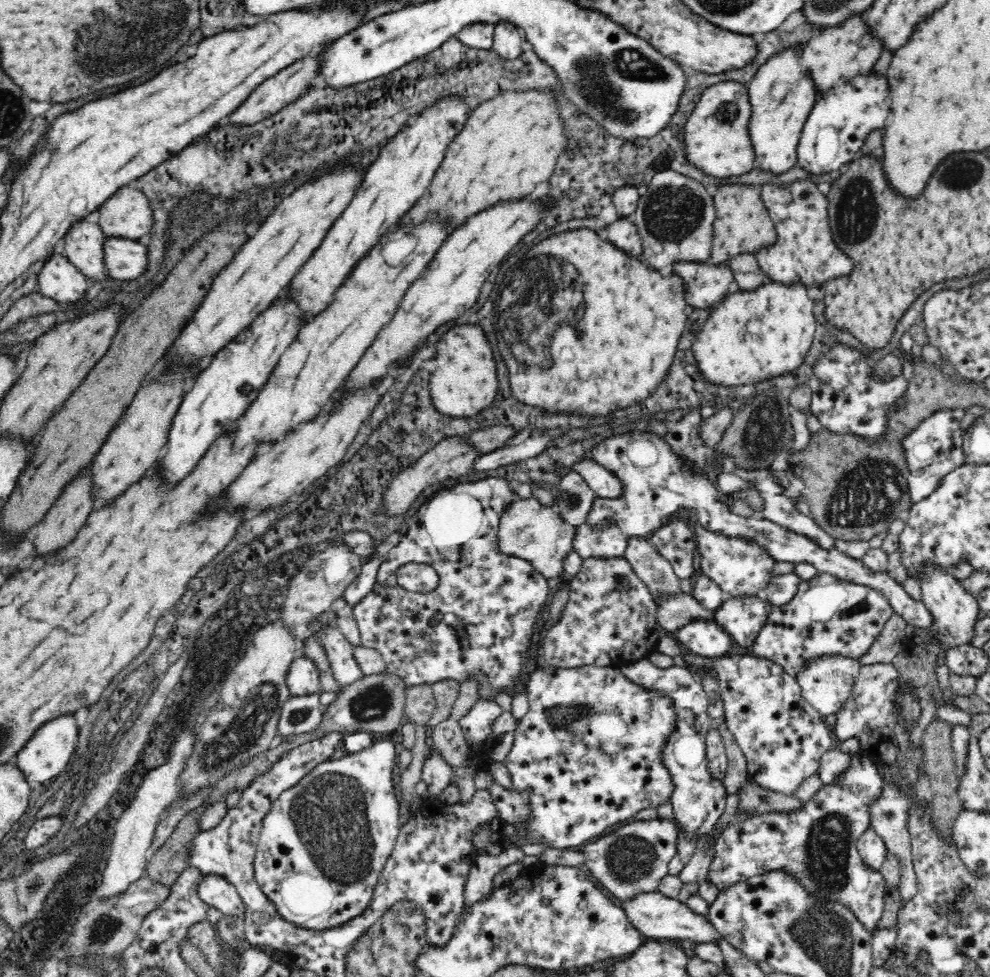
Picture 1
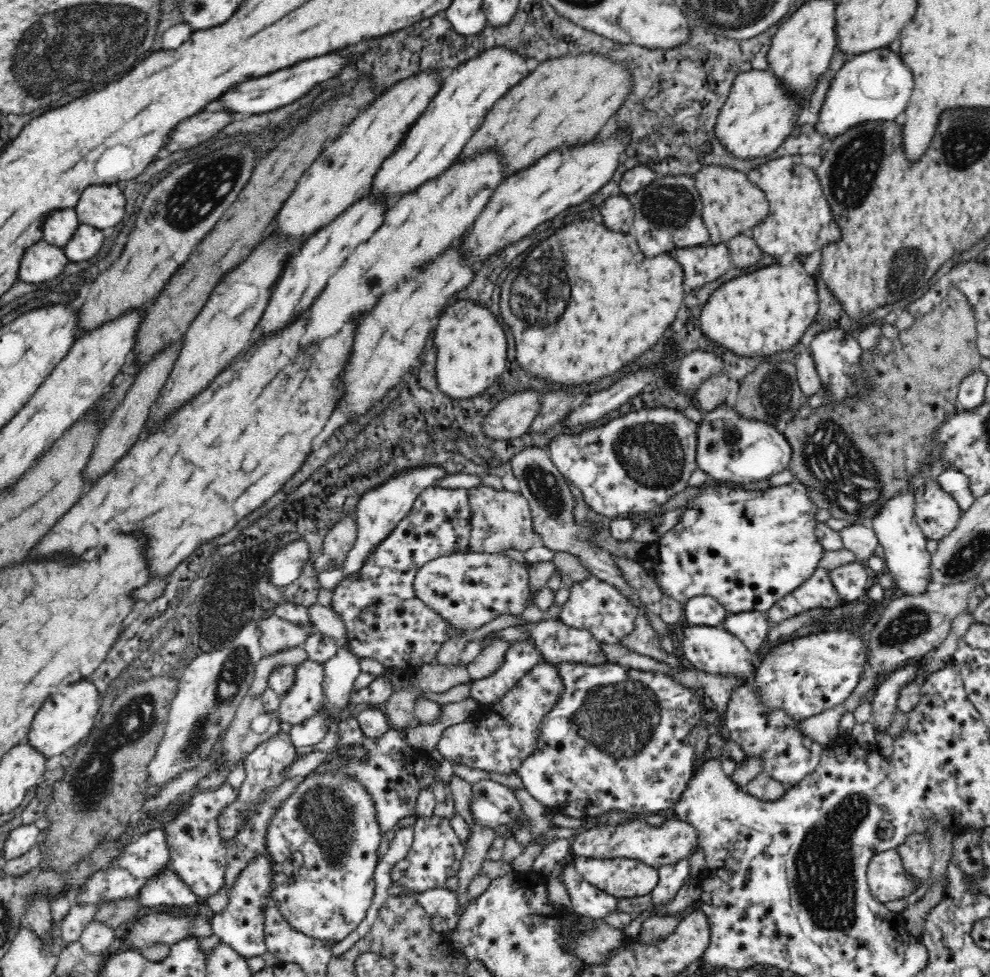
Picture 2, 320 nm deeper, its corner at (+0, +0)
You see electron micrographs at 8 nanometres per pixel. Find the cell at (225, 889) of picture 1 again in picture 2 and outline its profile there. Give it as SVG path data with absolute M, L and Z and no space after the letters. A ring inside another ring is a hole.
M224 780L216 788L200 790L196 792L186 806L176 810L172 820L168 820L162 828L166 837L166 847L170 853L171 869L190 887L190 890L199 898L216 894L220 886L225 882L225 870L227 867L226 842L220 836L219 818L223 810L230 806L236 799L239 788L234 788L227 780Z

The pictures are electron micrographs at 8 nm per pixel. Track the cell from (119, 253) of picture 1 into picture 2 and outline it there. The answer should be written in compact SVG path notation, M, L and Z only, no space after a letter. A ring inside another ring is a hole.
M80 224L76 226L72 238L68 238L68 242L64 242L61 248L68 261L80 262L98 256L102 244L104 233L100 229Z

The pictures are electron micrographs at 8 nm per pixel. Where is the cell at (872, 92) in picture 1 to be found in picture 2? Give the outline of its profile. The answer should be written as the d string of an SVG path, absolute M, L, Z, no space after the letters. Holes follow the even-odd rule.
M890 47L848 57L844 65L836 72L830 84L828 94L818 117L818 133L830 136L844 135L856 124L868 120L894 120L904 112L914 90L912 72L904 66L898 52Z

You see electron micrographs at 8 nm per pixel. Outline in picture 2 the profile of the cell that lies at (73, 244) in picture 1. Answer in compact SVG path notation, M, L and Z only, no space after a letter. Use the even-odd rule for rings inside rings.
M74 209L54 210L46 214L42 222L42 238L54 246L62 247L68 238L72 238L76 226L80 224Z

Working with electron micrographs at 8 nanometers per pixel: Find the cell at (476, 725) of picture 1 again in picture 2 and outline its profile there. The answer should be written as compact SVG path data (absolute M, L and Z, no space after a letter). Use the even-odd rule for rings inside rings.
M513 641L502 666L496 668L496 672L490 673L486 678L473 680L471 698L477 703L491 705L510 688L516 687L524 674L542 662L536 643Z

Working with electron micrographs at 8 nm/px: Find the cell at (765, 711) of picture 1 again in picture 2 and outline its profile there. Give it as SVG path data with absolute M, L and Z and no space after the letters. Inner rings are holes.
M748 682L740 685L732 692L725 712L725 727L730 734L729 738L744 749L746 754L743 759L761 755L766 757L763 771L772 778L785 783L786 786L793 786L818 767L823 756L824 746L804 737L796 729L797 722L788 717L784 711L766 709L764 705L760 705L756 699L757 692L751 684L752 682Z

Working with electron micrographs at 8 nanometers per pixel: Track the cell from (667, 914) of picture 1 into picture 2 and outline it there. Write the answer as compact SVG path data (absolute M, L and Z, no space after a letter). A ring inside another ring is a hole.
M574 865L560 866L558 878L572 903L571 911L576 914L601 920L617 911L618 899L584 880Z

